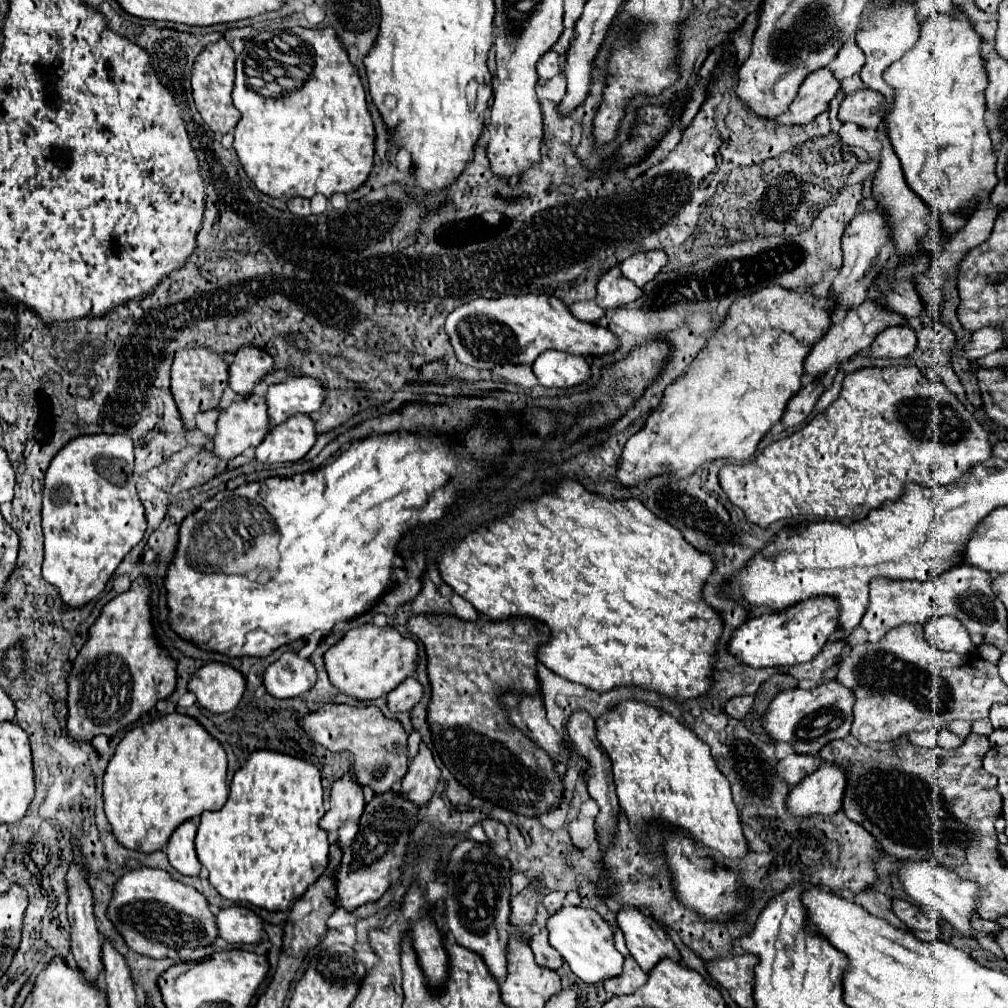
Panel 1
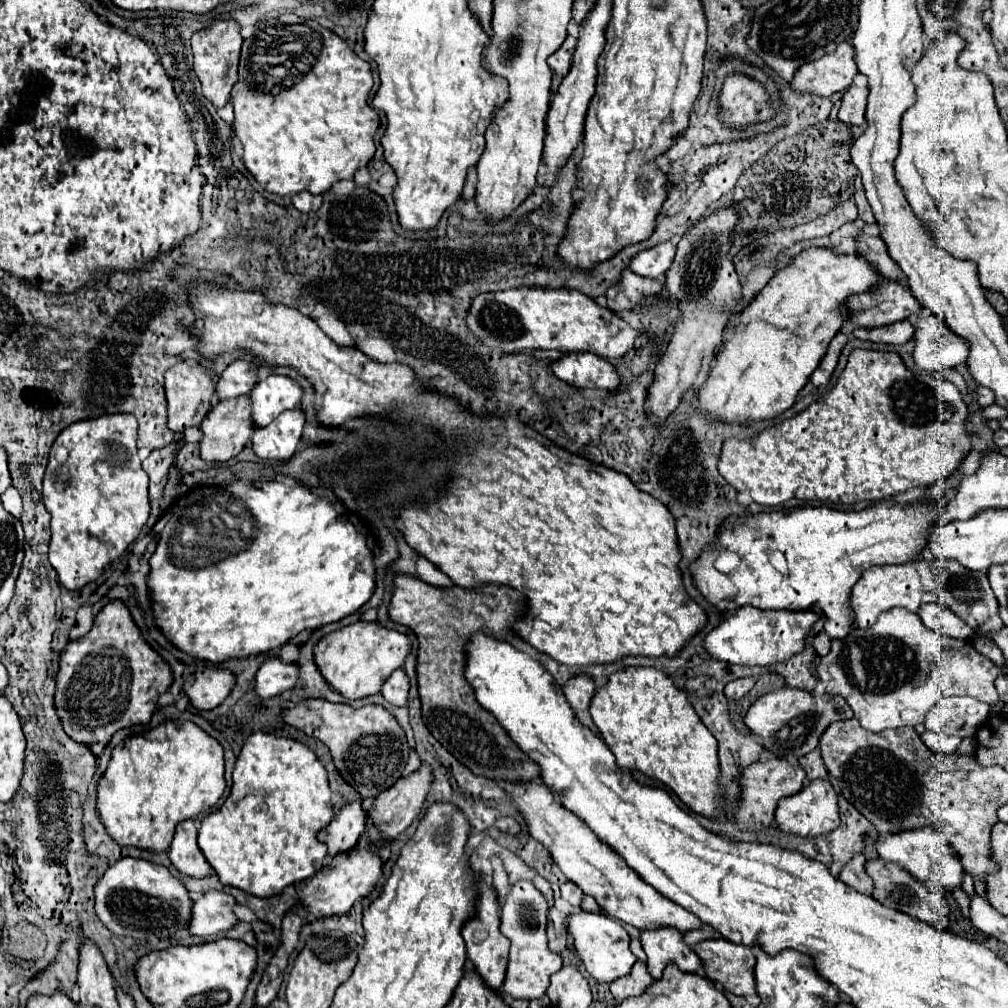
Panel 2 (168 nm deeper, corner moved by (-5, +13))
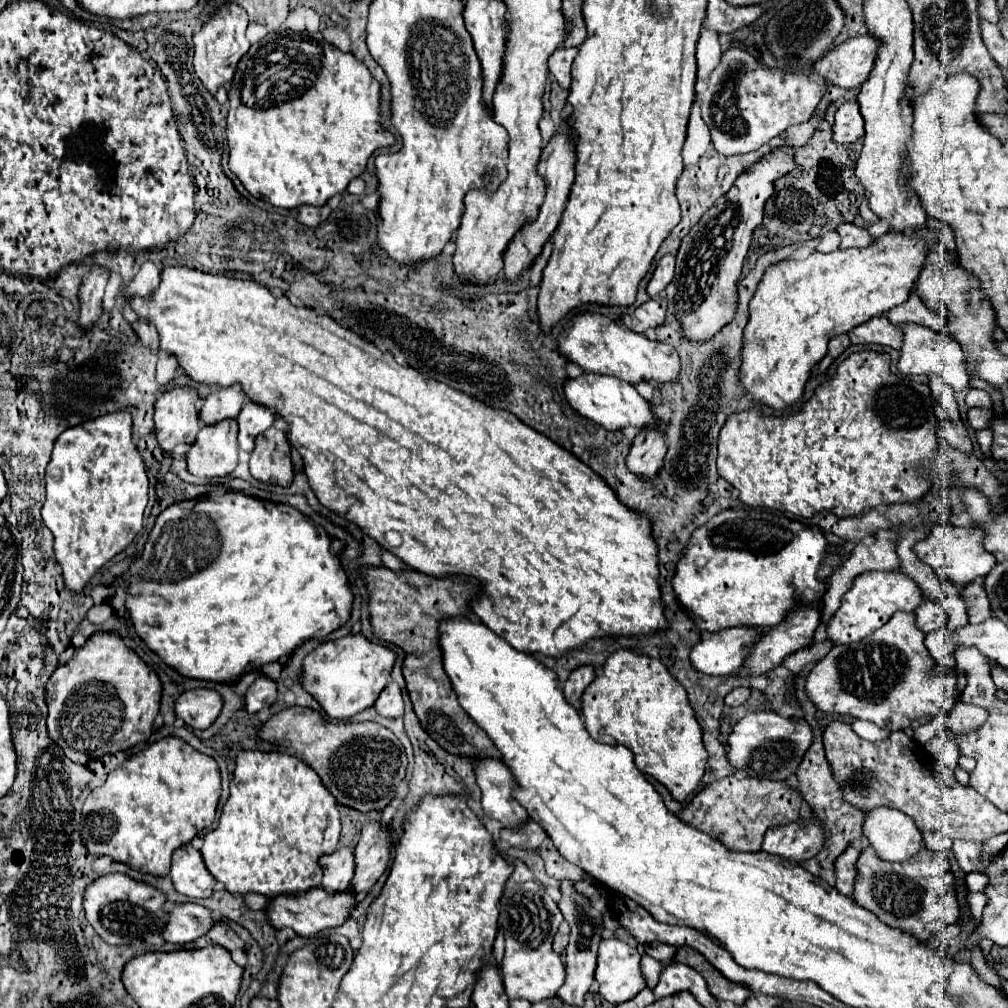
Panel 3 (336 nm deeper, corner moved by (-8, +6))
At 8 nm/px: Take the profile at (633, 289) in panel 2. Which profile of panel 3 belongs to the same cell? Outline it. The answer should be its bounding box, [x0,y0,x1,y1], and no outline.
[623,299,667,335]

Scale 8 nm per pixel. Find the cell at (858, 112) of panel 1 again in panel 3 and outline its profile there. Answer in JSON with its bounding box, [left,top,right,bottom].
[831,101,863,145]

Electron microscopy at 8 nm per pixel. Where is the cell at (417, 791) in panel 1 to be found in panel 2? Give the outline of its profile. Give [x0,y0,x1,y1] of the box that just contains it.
[368,762,430,840]

